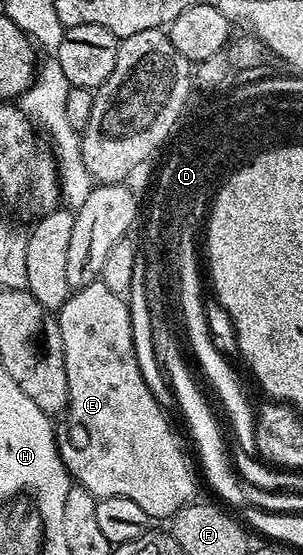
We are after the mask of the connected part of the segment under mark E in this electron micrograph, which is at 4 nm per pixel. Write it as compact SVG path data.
M100 280L74 291L71 297L67 299L67 303L58 310L57 321L63 341L63 351L65 352L65 376L69 376L69 400L65 411L67 423L64 424L63 430L61 426L57 434L59 459L65 464L67 471L71 473L72 479L89 492L93 492L96 499L108 498L109 496L125 496L136 502L141 508L145 508L145 512L153 520L159 520L159 518L170 519L182 506L196 501L195 474L191 471L191 466L187 463L187 458L183 455L183 450L179 447L174 432L171 431L171 422L167 419L170 417L159 405L159 401L153 396L153 392L149 392L149 388L141 376L141 368L137 364L137 356L133 348L133 328L131 327L131 313L127 307L127 302L120 295L109 292L109 288L105 288L105 284Z

